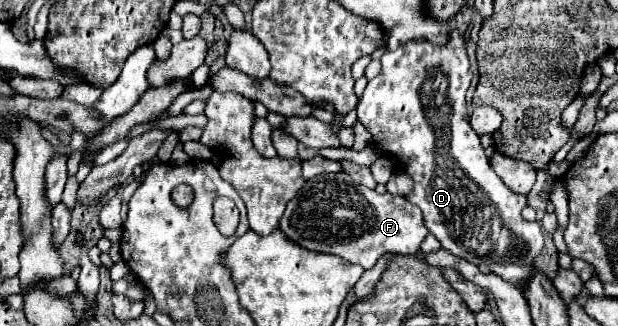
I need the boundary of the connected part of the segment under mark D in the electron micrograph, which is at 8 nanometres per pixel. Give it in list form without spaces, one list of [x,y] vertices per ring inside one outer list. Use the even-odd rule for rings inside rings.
[[[455,18],[451,24],[451,40],[447,46],[433,46],[425,40],[411,40],[393,52],[381,56],[381,74],[369,80],[359,106],[359,122],[371,132],[373,144],[381,146],[381,154],[395,158],[399,170],[413,180],[413,192],[407,200],[423,210],[429,232],[441,242],[441,246],[475,266],[489,264],[491,272],[515,286],[527,284],[531,272],[535,272],[535,258],[543,248],[543,232],[537,222],[527,222],[521,210],[527,206],[527,196],[509,190],[501,178],[493,172],[489,158],[483,154],[479,136],[469,126],[467,114],[467,88],[471,84],[469,58],[463,46],[463,36],[457,32]]]

